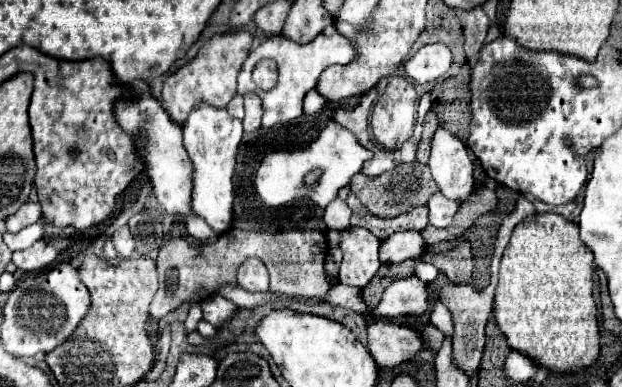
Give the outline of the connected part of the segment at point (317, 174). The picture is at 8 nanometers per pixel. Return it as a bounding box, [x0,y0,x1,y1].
[255,121,373,207]

